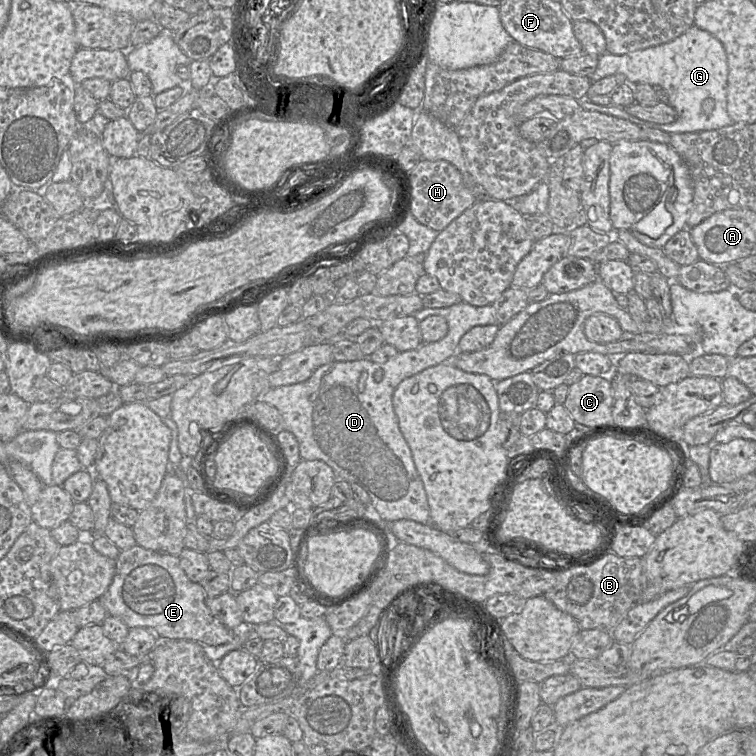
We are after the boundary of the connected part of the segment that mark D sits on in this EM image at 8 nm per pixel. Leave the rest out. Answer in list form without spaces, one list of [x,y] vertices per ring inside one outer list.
[[[460,302],[445,308],[422,308],[414,314],[420,322],[428,316],[439,315],[448,323],[448,333],[441,340],[422,343],[419,347],[398,352],[387,362],[378,364],[368,357],[356,361],[332,361],[317,368],[306,381],[268,388],[259,400],[275,407],[281,416],[281,428],[291,432],[297,439],[301,460],[321,460],[328,464],[338,479],[357,483],[370,496],[370,511],[383,523],[408,519],[421,524],[430,523],[430,511],[423,482],[414,464],[411,449],[398,424],[392,399],[396,387],[404,379],[452,359],[458,352],[461,337],[475,326],[497,324],[493,306],[473,306]]]

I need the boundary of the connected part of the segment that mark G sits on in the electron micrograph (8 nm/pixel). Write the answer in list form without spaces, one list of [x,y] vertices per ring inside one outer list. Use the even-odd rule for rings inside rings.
[[[693,25],[677,38],[664,44],[622,55],[605,52],[599,56],[594,73],[588,76],[595,82],[606,76],[622,75],[624,81],[631,85],[648,83],[661,86],[668,93],[667,103],[678,113],[678,118],[673,123],[644,121],[629,114],[626,107],[614,104],[603,106],[589,100],[578,101],[585,110],[612,115],[638,124],[641,128],[656,128],[669,134],[715,130],[734,123],[727,111],[728,73],[727,54],[722,43],[709,32]],[[706,98],[715,101],[715,108],[711,114],[705,114],[702,110],[702,102]]]

